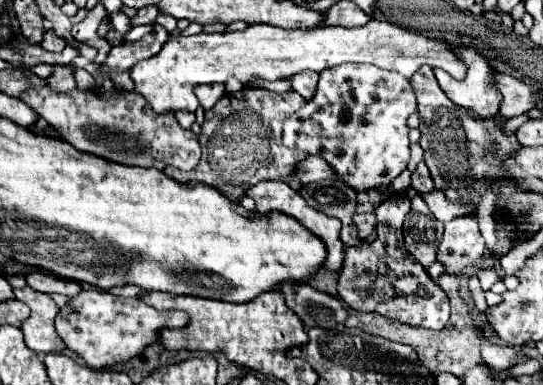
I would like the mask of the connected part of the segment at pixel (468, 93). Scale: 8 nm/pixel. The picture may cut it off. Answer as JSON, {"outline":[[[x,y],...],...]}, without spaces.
{"outline":[[[451,43],[449,47],[451,47],[451,51],[455,53],[455,57],[459,57],[459,59],[467,65],[467,75],[465,75],[465,79],[459,81],[459,79],[451,77],[451,75],[449,75],[447,71],[443,71],[443,69],[433,69],[433,73],[435,73],[437,81],[439,81],[439,87],[445,91],[445,95],[447,95],[451,101],[455,101],[455,103],[461,105],[461,107],[473,109],[475,113],[481,113],[481,117],[493,117],[493,115],[497,115],[499,103],[501,103],[501,93],[499,93],[495,87],[491,87],[491,75],[495,75],[497,69],[495,69],[495,67],[489,63],[489,59],[483,57],[475,47],[465,47],[465,45],[455,45],[455,43]]]}

